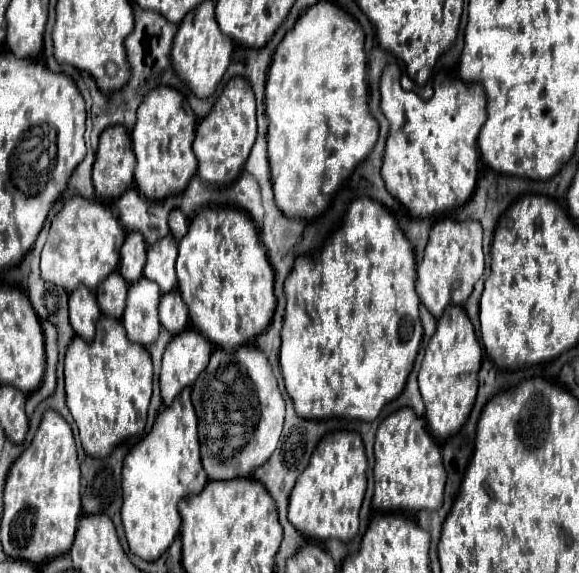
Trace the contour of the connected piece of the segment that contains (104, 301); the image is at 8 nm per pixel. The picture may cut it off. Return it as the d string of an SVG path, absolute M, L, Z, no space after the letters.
M113 272L109 278L101 282L97 288L97 302L105 316L109 318L121 318L125 310L125 298L127 298L127 282L121 278L121 274Z

